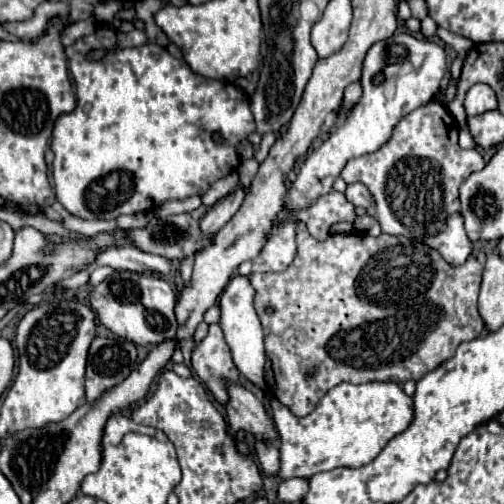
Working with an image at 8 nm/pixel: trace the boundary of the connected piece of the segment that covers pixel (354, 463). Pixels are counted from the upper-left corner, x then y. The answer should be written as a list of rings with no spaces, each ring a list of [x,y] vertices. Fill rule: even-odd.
[[[371,381],[361,385],[335,385],[335,389],[331,389],[307,417],[295,417],[277,399],[271,399],[271,413],[279,433],[279,451],[283,449],[277,477],[285,481],[293,477],[309,479],[315,473],[337,467],[357,469],[359,465],[367,465],[367,461],[373,461],[391,437],[407,429],[413,409],[411,397],[405,395],[397,383]]]

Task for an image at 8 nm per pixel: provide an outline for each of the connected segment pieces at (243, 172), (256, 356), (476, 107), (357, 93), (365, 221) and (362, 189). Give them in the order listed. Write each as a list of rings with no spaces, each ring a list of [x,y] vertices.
[[[253,157],[253,159],[247,159],[247,161],[241,161],[241,167],[239,167],[241,185],[247,185],[247,183],[249,183],[249,181],[255,177],[257,167],[259,167],[259,163],[255,161],[255,157]]]
[[[235,275],[229,279],[227,287],[221,293],[221,329],[225,333],[225,341],[231,349],[233,361],[243,377],[247,377],[253,385],[263,389],[263,365],[265,365],[265,351],[263,351],[263,327],[259,323],[259,317],[253,309],[253,297],[255,289],[251,287],[251,281],[247,275]]]
[[[477,83],[477,85],[473,85],[467,91],[465,101],[463,101],[463,107],[465,107],[465,113],[469,117],[481,115],[481,113],[491,111],[491,109],[497,109],[495,91],[489,85],[485,85],[485,83]]]
[[[355,81],[355,85],[349,85],[347,93],[343,93],[343,109],[339,109],[339,117],[349,113],[351,107],[359,101],[359,97],[361,97],[361,83]]]
[[[361,215],[353,221],[353,227],[357,231],[363,231],[363,233],[369,233],[369,235],[379,235],[381,233],[381,227],[379,227],[379,221],[373,217],[373,215]]]
[[[353,183],[345,189],[345,197],[347,201],[351,201],[355,207],[369,207],[373,197],[369,193],[369,189],[363,183]]]

